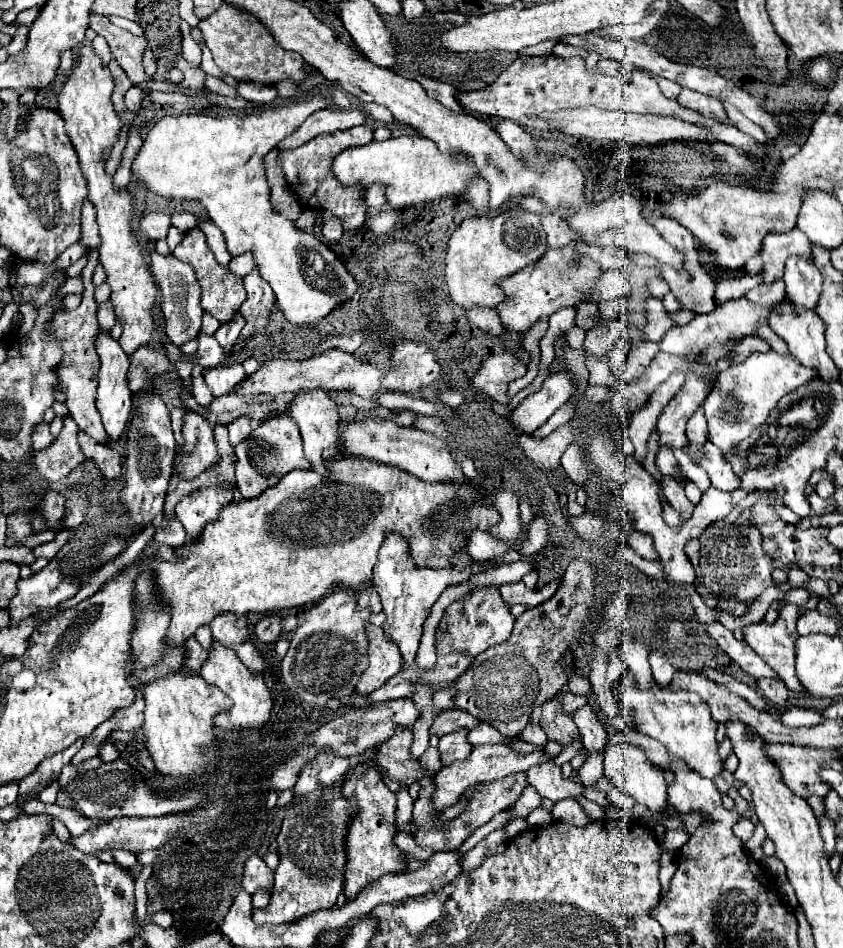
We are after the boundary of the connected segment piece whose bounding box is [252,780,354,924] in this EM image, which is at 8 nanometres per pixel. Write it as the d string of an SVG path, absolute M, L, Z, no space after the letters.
M342 780L326 790L310 792L308 796L286 806L284 822L278 834L280 864L274 870L272 898L266 908L252 910L254 922L286 924L336 904L344 884L344 836L348 820L354 814L354 806L340 794L340 786Z

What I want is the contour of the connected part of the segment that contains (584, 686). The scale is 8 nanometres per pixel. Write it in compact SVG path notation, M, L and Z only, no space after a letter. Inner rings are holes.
M574 672L572 678L570 678L570 682L568 682L568 688L570 688L574 694L586 694L586 692L590 692L590 682Z

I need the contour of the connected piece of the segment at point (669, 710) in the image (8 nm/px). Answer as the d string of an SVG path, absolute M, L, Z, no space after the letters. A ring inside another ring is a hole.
M630 672L622 676L622 689L619 691L620 708L630 710L638 732L662 742L670 756L678 756L686 762L690 770L704 778L716 778L722 772L722 760L718 756L716 728L718 722L710 716L710 706L694 692L668 692L668 688L654 686L648 692L634 688L634 678Z

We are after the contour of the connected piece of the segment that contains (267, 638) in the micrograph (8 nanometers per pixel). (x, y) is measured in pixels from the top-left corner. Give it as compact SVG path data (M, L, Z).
M264 616L256 626L254 626L254 636L260 644L272 644L280 638L282 626L280 626L280 616Z

